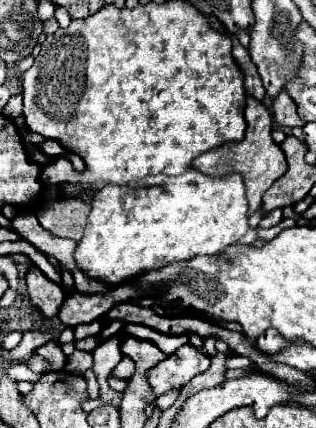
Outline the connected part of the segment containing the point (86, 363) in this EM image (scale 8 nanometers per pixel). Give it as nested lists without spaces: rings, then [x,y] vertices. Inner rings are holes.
[[[76,349],[73,354],[67,358],[65,370],[77,376],[84,377],[85,372],[92,367],[92,354]]]

